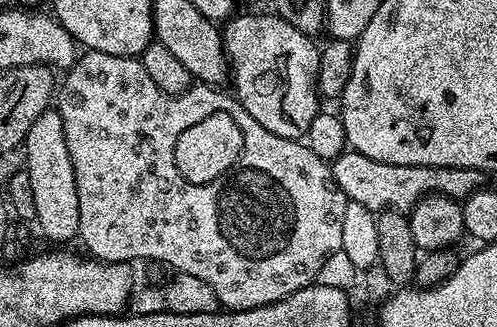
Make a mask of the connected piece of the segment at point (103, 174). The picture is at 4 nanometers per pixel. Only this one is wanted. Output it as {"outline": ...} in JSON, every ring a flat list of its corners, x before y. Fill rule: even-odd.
{"outline":[[83,50,65,72,66,80,61,80,60,90,56,95,56,110,60,113,60,121,64,129,64,141,68,145,68,157,72,157,72,169,76,173,76,193,80,196,80,243,87,247,93,258,103,263,137,264,137,259,151,259,154,263,167,263,175,267,175,272,200,277,207,285,212,285,212,293,216,293,219,304,231,311,247,311,264,305,272,305,300,289,311,286,320,273,320,265,332,257,332,253,343,250,342,238,346,235,346,207,348,200,340,185,336,185,336,177,330,172,330,163,321,159,307,146,305,142,288,137,276,137,276,133,268,133,244,105,236,102,235,96,229,90,219,89,217,86,195,82,184,93,169,95,161,91,152,77,144,69,141,58,133,55,113,55,99,51],[229,111,243,134,243,148,232,166,207,184,193,184,186,181,176,169,175,154,176,139,184,129,199,124,204,117,212,113]]}

